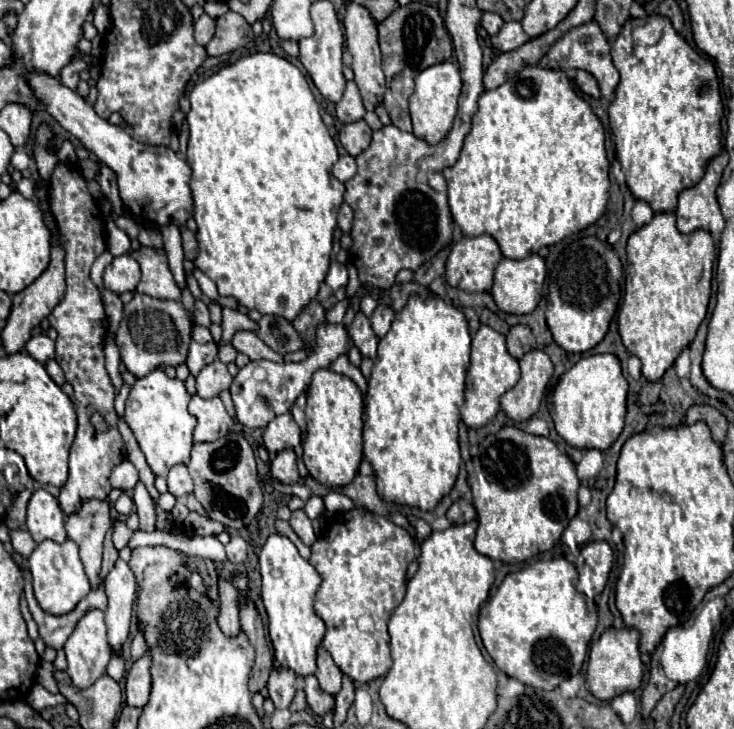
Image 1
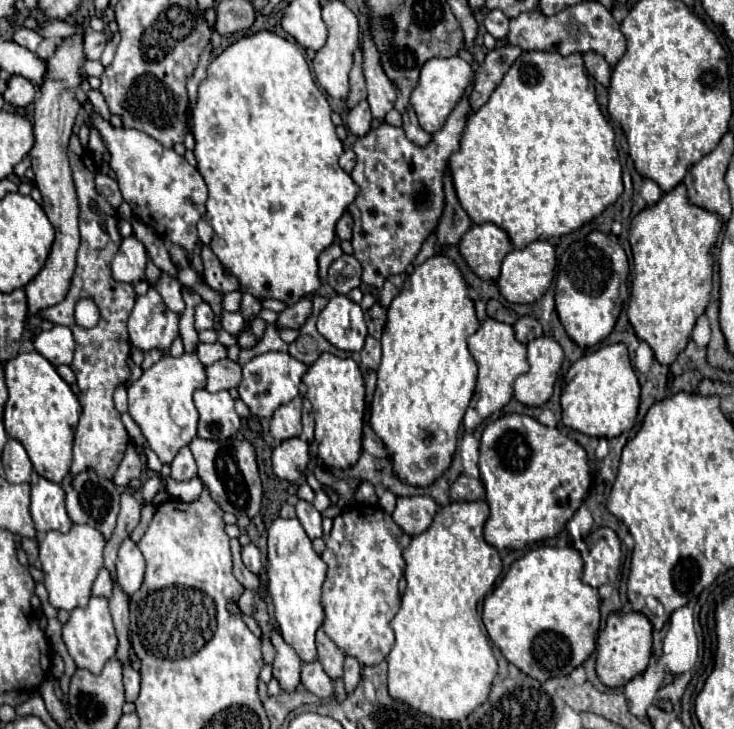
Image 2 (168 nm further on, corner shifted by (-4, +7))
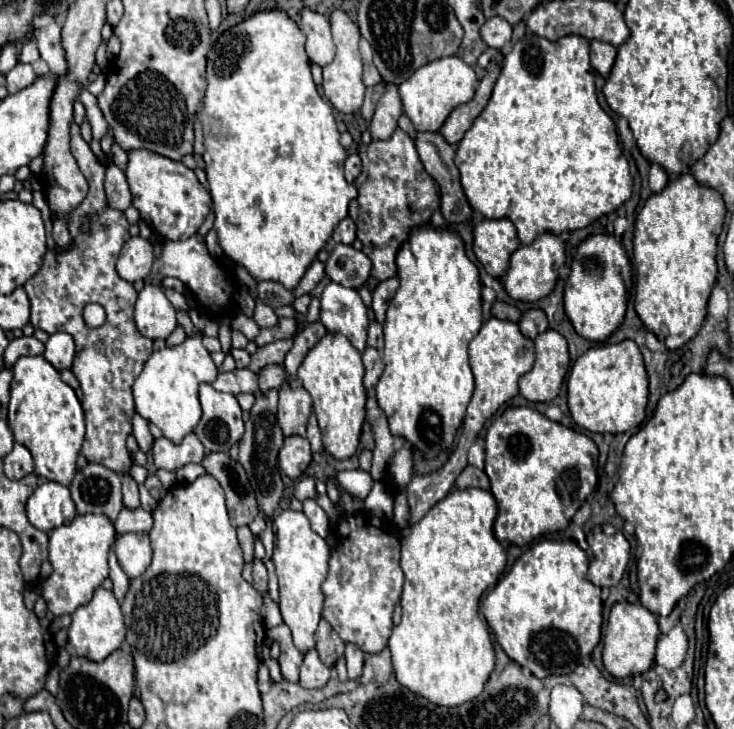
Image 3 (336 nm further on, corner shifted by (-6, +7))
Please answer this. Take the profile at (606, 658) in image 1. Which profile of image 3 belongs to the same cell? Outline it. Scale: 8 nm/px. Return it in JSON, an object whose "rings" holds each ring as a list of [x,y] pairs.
{"rings":[[[628,601],[616,603],[610,611],[608,627],[604,635],[602,661],[606,671],[616,679],[646,673],[654,663],[654,649],[656,649],[658,635],[660,635],[658,619],[646,607],[642,607],[640,603],[628,603]]]}

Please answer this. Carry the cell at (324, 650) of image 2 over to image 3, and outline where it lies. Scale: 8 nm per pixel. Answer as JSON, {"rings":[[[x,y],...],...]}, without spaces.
{"rings":[[[324,619],[320,621],[316,631],[316,651],[326,667],[334,667],[336,661],[344,655],[344,641]]]}

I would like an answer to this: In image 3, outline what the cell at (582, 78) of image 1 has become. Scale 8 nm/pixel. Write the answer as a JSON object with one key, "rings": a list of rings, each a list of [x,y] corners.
{"rings":[[[590,41],[590,63],[602,75],[608,77],[616,59],[616,47],[604,41]]]}

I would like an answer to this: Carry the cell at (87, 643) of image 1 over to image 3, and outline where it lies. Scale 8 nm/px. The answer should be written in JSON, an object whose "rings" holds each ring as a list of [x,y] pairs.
{"rings":[[[98,587],[94,591],[92,601],[88,605],[78,607],[72,613],[72,623],[70,623],[68,637],[70,637],[70,643],[74,645],[76,653],[80,657],[90,659],[90,661],[104,661],[110,653],[120,649],[122,643],[124,643],[124,637],[126,637],[126,627],[124,627],[122,611],[120,611],[120,605],[118,605],[114,593]]]}

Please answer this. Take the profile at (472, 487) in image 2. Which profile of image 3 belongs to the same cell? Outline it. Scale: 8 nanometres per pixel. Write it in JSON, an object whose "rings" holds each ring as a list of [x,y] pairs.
{"rings":[[[468,465],[468,467],[458,475],[458,479],[456,479],[456,487],[458,487],[458,489],[468,489],[468,487],[488,489],[488,481],[486,481],[484,475],[480,477],[480,473],[476,471],[476,467]]]}

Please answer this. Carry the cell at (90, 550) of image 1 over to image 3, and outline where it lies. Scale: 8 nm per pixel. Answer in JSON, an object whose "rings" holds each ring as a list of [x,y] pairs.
{"rings":[[[88,463],[70,483],[72,501],[80,515],[102,513],[114,523],[122,511],[120,475],[100,463]]]}

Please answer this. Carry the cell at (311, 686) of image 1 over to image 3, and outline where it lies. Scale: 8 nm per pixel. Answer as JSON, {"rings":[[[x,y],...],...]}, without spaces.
{"rings":[[[312,649],[304,655],[304,663],[300,667],[300,685],[306,689],[320,689],[332,677],[332,671],[318,659],[318,653]]]}

